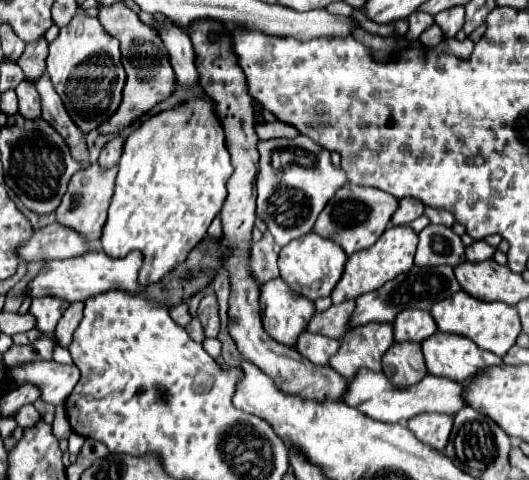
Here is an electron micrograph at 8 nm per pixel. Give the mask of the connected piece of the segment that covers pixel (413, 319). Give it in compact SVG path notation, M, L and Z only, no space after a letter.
M405 309L393 321L393 335L397 343L401 341L421 343L427 337L431 337L435 331L437 331L437 325L431 319L431 313L421 309Z

